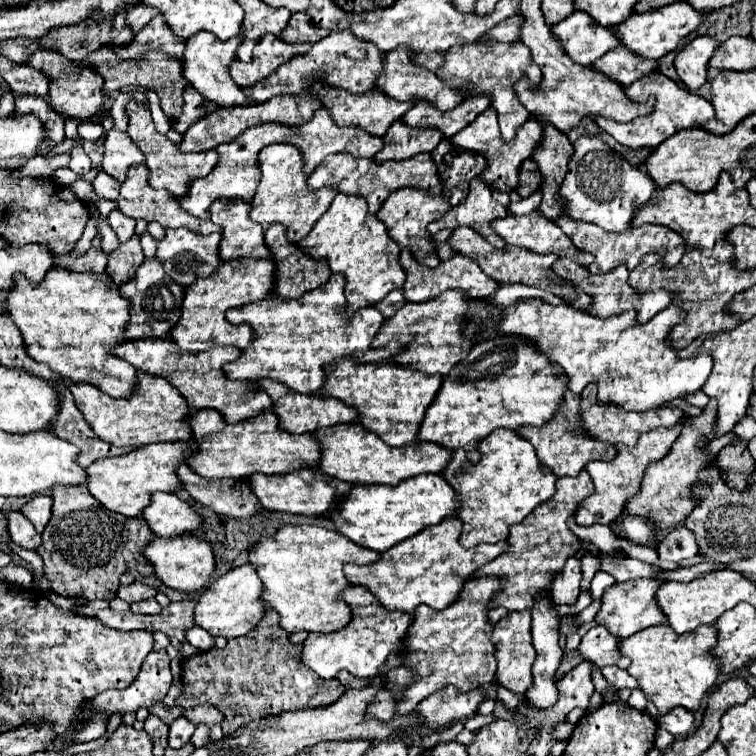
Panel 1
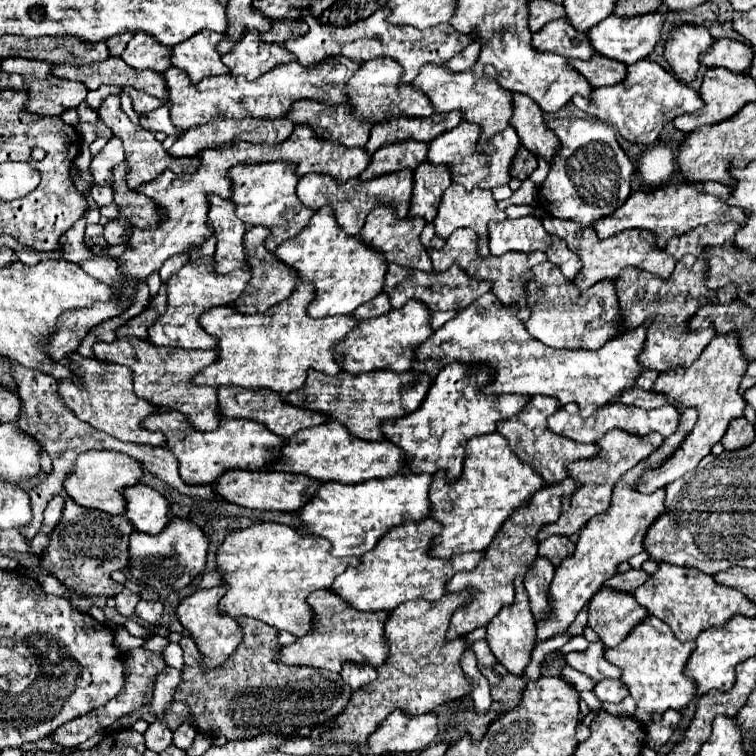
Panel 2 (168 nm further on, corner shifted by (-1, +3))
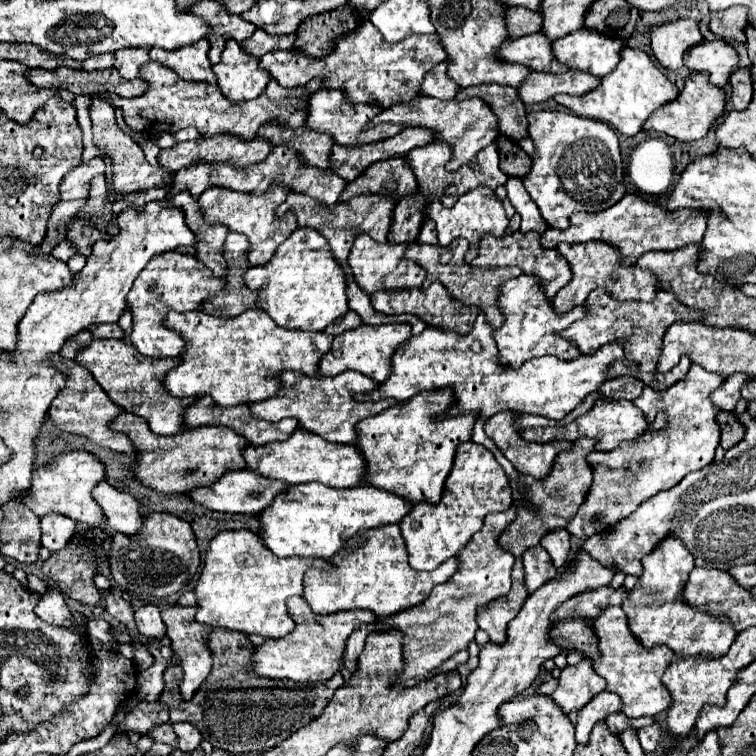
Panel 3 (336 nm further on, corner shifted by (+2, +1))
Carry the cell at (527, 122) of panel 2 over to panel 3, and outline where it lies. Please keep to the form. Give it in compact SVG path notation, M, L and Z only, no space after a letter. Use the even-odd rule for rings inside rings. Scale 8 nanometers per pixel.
M480 84L472 88L460 88L454 96L456 100L480 98L484 100L498 118L498 130L510 140L518 142L526 136L526 110L520 98L516 96L516 88L508 88L502 84Z

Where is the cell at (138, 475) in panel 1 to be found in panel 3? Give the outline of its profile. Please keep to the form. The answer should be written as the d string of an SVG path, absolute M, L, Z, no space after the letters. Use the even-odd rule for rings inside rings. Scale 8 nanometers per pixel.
M70 450L52 458L46 466L40 466L32 474L32 484L28 490L20 494L22 502L38 516L46 516L50 512L72 518L74 522L84 522L90 526L98 526L104 522L104 514L100 506L92 498L92 488L104 480L104 464L84 450Z

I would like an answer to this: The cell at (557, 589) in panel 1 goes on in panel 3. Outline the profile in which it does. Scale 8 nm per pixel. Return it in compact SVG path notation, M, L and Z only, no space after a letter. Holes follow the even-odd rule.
M556 528L556 532L548 532L548 536L540 540L540 544L544 546L544 550L548 550L556 568L562 568L566 564L570 554L570 534L564 528Z

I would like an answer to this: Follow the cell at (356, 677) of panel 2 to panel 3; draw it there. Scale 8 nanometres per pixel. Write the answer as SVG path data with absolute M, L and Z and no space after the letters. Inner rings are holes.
M517 501L504 512L486 516L484 528L480 532L476 532L476 536L472 536L472 540L460 550L460 556L456 556L460 562L456 574L448 582L436 586L422 604L418 604L410 610L398 612L396 616L378 620L374 624L360 626L360 630L352 632L352 636L346 642L346 652L340 660L340 672L342 672L344 680L348 680L352 676L352 672L356 670L356 662L364 648L366 636L376 630L400 630L402 632L402 636L404 636L402 642L406 644L406 678L418 676L418 674L428 674L434 666L440 666L452 654L466 650L468 642L474 638L474 634L478 630L478 624L476 624L478 606L484 606L490 600L496 600L510 590L510 572L514 566L514 556L510 552L504 552L498 546L498 536L516 518L516 506L522 505L526 508L534 508L526 501Z

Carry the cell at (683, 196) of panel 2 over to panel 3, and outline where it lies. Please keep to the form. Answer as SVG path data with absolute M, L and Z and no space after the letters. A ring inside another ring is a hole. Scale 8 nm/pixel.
M626 194L620 202L604 212L576 212L570 216L570 226L566 230L548 228L540 236L540 244L544 248L556 248L560 242L590 242L600 240L612 244L620 250L622 264L634 264L648 250L678 250L686 244L698 244L706 230L706 212L700 210L674 210L668 212L662 206L654 206L640 196Z

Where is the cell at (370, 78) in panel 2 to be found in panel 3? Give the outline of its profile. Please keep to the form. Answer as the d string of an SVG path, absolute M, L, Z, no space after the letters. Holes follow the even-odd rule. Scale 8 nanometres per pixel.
M318 90L308 98L308 106L306 106L306 128L312 132L324 132L328 136L332 136L332 140L340 146L362 146L362 144L370 144L370 142L378 142L384 138L390 138L394 134L398 134L402 128L396 124L376 124L372 130L368 128L364 132L366 126L370 126L372 118L380 112L380 108L376 104L348 104L346 96L342 96L340 90Z

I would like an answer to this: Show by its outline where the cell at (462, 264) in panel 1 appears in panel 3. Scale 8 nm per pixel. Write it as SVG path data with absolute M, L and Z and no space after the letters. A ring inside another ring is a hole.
M432 282L430 288L424 292L422 288L412 288L412 290L400 290L400 292L376 292L370 296L372 308L380 314L414 314L420 320L424 320L428 326L442 328L448 332L470 332L472 330L472 320L478 316L478 308L468 308L460 306L456 300L450 298L448 290L440 282Z

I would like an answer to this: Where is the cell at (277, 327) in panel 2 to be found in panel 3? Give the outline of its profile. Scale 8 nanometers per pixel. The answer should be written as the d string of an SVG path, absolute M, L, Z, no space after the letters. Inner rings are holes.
M246 310L236 318L216 318L206 312L168 312L164 326L172 328L174 332L180 332L180 336L186 342L184 352L180 354L180 364L166 372L164 388L172 396L212 396L212 400L220 406L236 406L236 404L250 404L256 400L266 400L274 396L280 388L278 374L282 370L298 370L306 376L318 374L318 362L320 356L328 352L332 344L332 336L324 332L302 332L302 330L286 330L280 328L268 318L264 310Z

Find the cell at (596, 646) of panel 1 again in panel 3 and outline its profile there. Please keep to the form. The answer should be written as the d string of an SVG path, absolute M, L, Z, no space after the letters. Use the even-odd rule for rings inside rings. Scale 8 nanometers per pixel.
M580 660L576 666L566 666L558 678L558 688L552 692L552 700L562 708L564 714L572 710L580 710L586 706L596 694L606 688L606 680L602 680L590 660Z

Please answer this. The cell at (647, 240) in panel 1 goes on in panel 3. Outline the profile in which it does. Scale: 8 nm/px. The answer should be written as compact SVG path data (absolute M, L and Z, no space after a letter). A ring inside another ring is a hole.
M584 242L584 244L558 244L556 250L560 252L560 256L566 258L566 262L572 268L572 280L556 294L552 306L556 308L556 312L564 314L570 312L572 306L580 306L584 304L584 300L588 298L588 294L596 288L604 288L610 296L614 296L616 300L638 300L638 302L652 302L656 296L656 278L652 274L648 274L646 270L638 268L638 266L622 266L620 264L620 252L616 252L618 248L606 244L606 242Z

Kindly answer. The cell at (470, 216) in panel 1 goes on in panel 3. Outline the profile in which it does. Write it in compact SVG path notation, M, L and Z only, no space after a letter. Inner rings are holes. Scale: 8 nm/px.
M474 188L472 192L466 192L464 196L458 198L458 202L452 208L444 208L438 200L430 202L426 208L426 214L436 222L440 246L448 246L454 238L466 238L470 242L470 250L466 252L466 258L464 258L468 264L478 256L478 244L484 234L492 234L492 236L500 238L500 236L504 236L504 232L508 228L508 218L504 214L504 206L494 196L494 192L490 192L488 188Z

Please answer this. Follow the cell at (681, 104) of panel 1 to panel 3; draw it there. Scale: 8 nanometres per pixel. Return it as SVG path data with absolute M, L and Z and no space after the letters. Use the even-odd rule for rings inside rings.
M624 46L620 52L620 64L608 76L600 78L598 88L594 88L592 92L584 96L560 94L560 96L554 96L554 100L578 116L606 122L620 134L634 136L640 132L642 124L656 108L664 106L676 96L678 96L678 88L654 66L654 62L642 50Z

